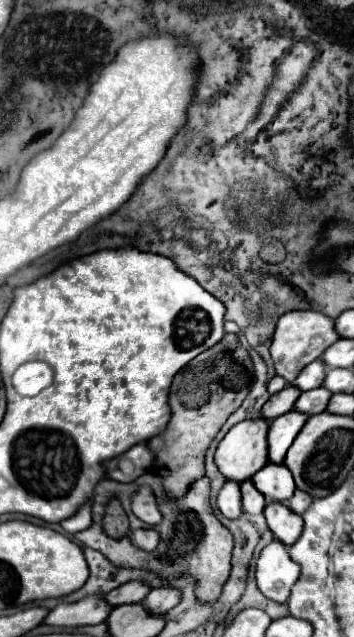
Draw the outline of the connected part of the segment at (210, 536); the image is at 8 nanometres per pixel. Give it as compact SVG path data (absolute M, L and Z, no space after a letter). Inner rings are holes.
M144 474L132 484L122 484L114 482L110 478L102 478L96 486L94 502L92 502L92 526L86 528L84 532L76 534L76 540L80 540L84 546L102 552L112 564L116 566L126 566L126 568L150 568L156 572L164 572L166 578L174 578L182 572L194 574L198 580L196 584L196 596L202 602L212 602L220 596L224 582L230 576L230 556L232 556L232 534L228 532L226 526L220 524L220 520L214 516L212 506L210 506L210 480L204 476L200 482L196 480L192 488L188 490L186 496L178 500L168 500L166 492L162 488L162 480L156 474ZM140 486L152 486L156 498L160 500L160 510L164 514L162 524L156 526L156 532L160 534L160 546L154 552L144 552L138 550L136 546L130 544L130 538L120 538L114 540L102 532L102 516L104 516L104 506L112 500L118 498L124 502L126 512L130 512L130 496L140 488Z

